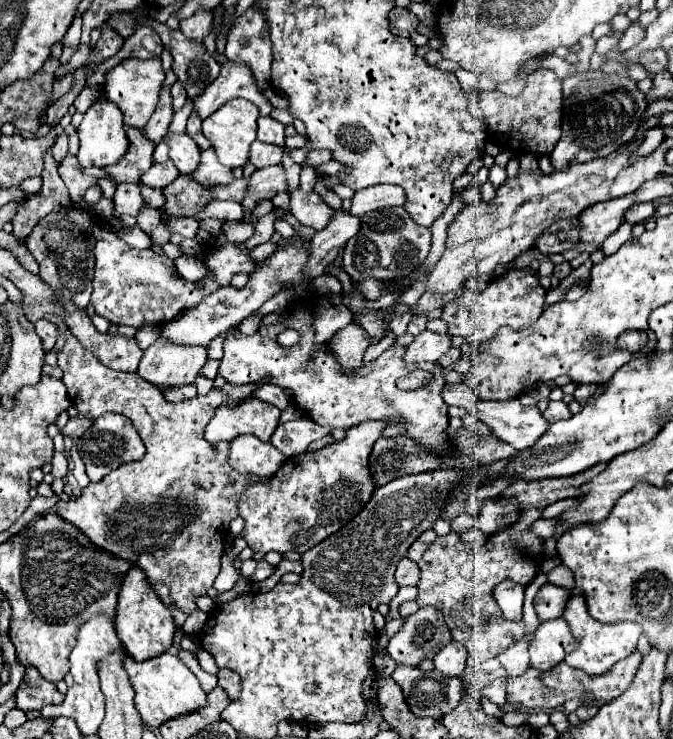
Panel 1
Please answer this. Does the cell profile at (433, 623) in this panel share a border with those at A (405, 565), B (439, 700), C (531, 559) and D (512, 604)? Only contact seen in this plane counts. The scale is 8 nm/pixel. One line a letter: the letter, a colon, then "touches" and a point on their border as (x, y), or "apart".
A: apart
B: touches (408, 666)
C: touches (442, 615)
D: apart

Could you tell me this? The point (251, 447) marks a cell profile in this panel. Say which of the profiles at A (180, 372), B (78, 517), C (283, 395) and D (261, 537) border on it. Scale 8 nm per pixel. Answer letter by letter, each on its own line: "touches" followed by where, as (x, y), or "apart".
A: apart
B: touches (235, 469)
C: apart
D: touches (277, 469)

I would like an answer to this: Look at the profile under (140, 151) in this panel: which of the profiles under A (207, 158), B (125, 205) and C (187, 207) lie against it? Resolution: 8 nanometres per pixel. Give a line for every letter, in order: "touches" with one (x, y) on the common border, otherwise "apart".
A: apart
B: touches (127, 181)
C: apart

